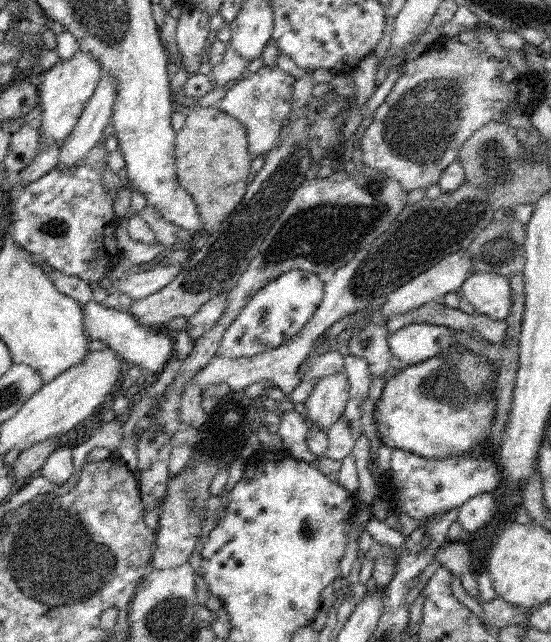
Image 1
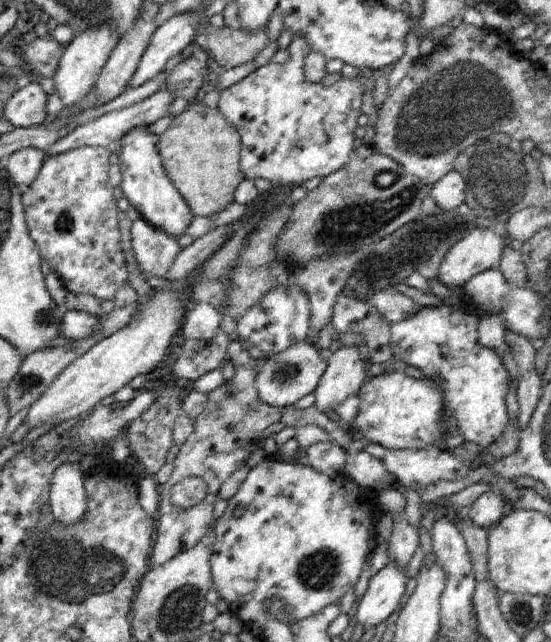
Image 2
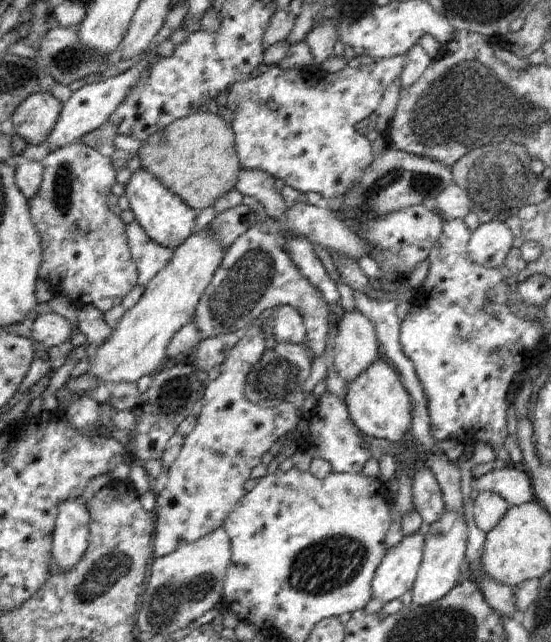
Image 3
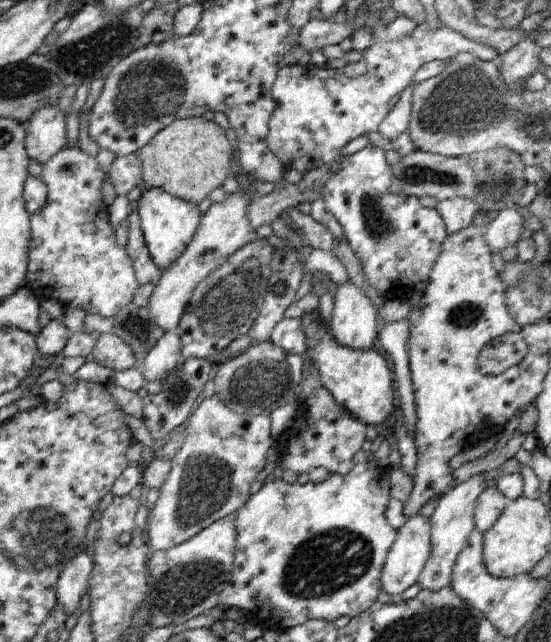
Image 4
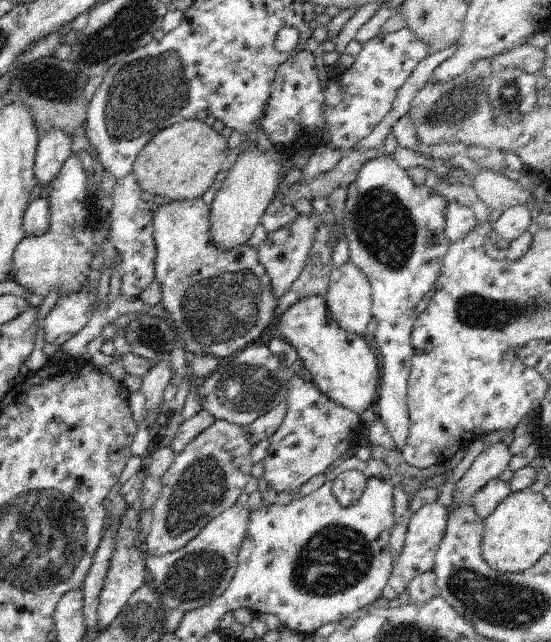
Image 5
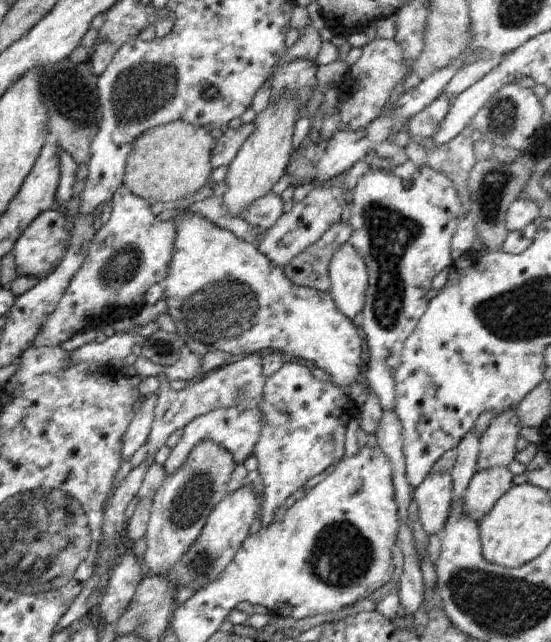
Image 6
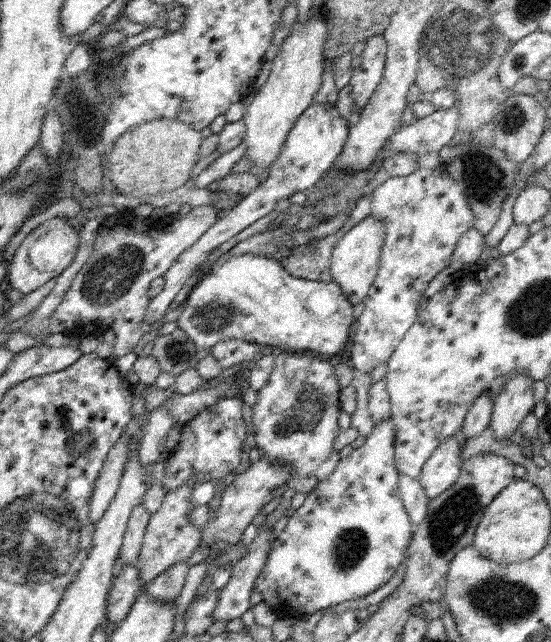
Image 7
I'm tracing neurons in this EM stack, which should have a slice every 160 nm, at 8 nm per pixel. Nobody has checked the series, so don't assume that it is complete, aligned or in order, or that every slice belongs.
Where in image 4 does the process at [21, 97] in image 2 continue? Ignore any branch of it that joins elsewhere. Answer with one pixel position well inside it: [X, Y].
[46, 133]

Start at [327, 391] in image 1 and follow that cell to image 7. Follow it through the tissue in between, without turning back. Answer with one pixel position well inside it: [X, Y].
[355, 261]

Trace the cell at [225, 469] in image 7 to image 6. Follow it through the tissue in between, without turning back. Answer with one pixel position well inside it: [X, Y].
[237, 430]

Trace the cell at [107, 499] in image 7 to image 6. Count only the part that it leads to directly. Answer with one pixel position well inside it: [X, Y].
[139, 430]

